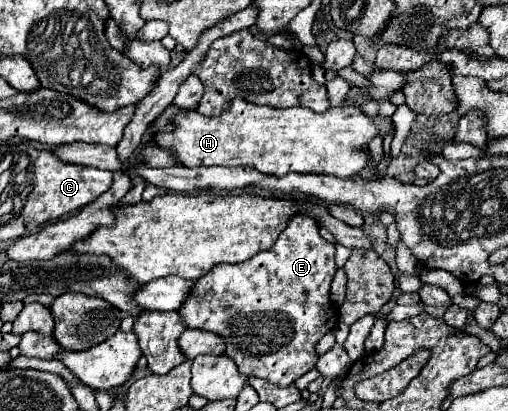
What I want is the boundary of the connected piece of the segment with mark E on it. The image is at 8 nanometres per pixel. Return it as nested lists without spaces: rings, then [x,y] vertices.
[[[295,215],[295,217],[289,221],[289,225],[285,227],[285,231],[281,231],[277,243],[275,243],[269,251],[261,251],[257,257],[251,257],[251,259],[247,259],[247,261],[243,261],[243,263],[237,263],[237,265],[217,265],[211,273],[207,273],[205,277],[201,277],[201,279],[195,283],[195,289],[193,289],[191,297],[187,299],[187,303],[179,309],[179,313],[181,313],[183,321],[187,323],[187,327],[219,333],[219,335],[223,337],[223,341],[225,341],[225,345],[227,345],[225,355],[231,357],[231,359],[237,363],[237,367],[239,367],[239,371],[241,371],[243,375],[247,375],[247,377],[261,377],[261,379],[267,379],[267,381],[277,383],[277,385],[281,385],[281,387],[287,387],[287,385],[295,383],[295,379],[299,379],[301,375],[305,375],[307,371],[311,371],[311,369],[315,367],[315,363],[317,363],[317,359],[319,359],[317,353],[315,353],[315,345],[317,345],[319,339],[321,339],[327,331],[331,331],[331,329],[335,327],[335,323],[337,323],[337,305],[331,303],[331,299],[329,299],[329,285],[331,285],[331,279],[333,279],[335,271],[337,271],[337,265],[335,265],[335,245],[327,243],[327,241],[319,235],[319,225],[317,225],[317,221],[315,221],[313,217],[309,217],[309,215]]]

